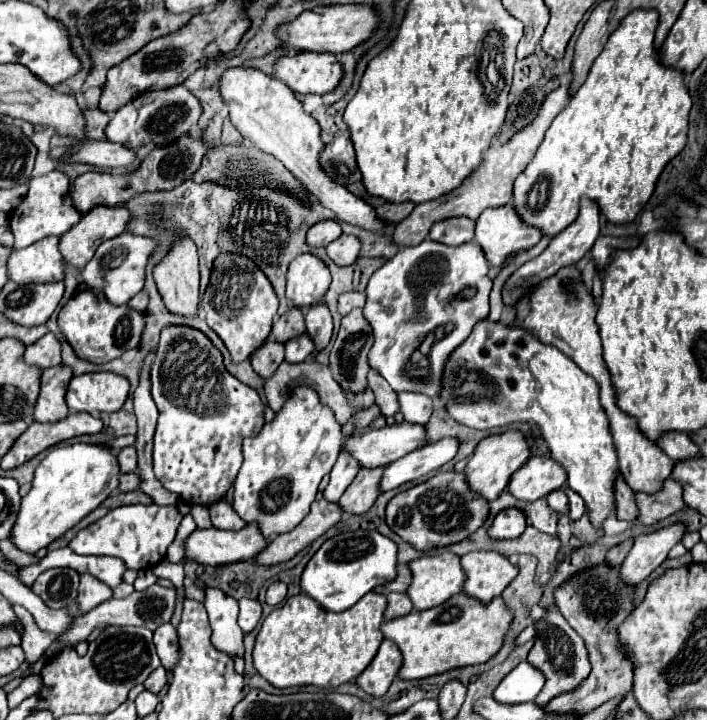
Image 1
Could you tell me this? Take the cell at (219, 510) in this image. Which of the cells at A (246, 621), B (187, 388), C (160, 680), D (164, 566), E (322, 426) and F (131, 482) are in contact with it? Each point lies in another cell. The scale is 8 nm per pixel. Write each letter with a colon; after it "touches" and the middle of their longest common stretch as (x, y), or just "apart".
A: apart
B: touches (217, 501)
C: apart
D: apart
E: touches (238, 515)
F: apart

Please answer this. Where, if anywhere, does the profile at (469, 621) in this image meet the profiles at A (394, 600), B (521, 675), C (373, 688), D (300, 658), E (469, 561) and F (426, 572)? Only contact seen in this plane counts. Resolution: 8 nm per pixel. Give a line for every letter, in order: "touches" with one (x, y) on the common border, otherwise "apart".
A: touches (398, 617)
B: apart
C: touches (400, 650)
D: touches (381, 630)
E: touches (479, 600)
F: touches (439, 604)

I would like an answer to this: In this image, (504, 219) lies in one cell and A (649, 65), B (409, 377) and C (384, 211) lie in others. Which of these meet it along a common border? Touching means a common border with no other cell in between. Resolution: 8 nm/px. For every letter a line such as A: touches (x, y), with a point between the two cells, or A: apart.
A: touches (524, 221)
B: touches (483, 254)
C: apart

